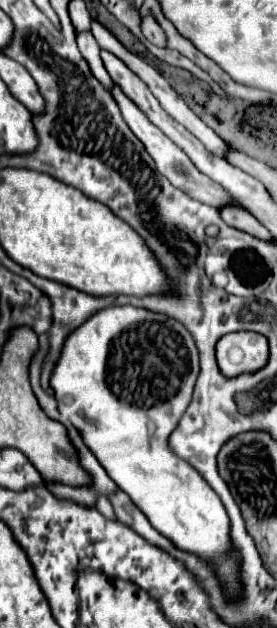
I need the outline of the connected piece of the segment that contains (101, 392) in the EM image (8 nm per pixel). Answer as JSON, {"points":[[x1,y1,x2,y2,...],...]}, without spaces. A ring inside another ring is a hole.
{"points":[[133,306,95,312,65,340,49,380,59,412,79,430,109,478,177,548,213,562,229,598,241,592,239,554,231,548,229,516,195,468,171,456,169,434,187,410,199,376,199,352,189,330,165,314]]}

